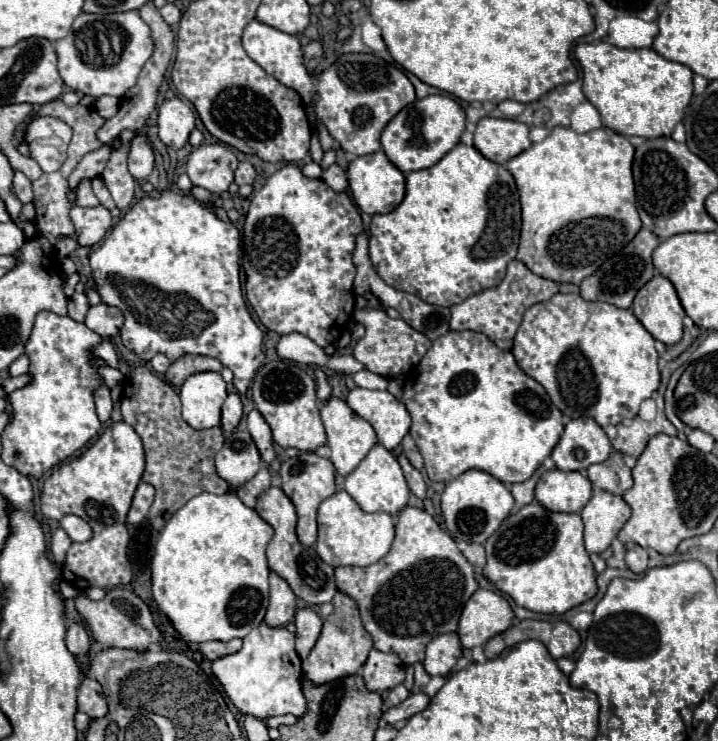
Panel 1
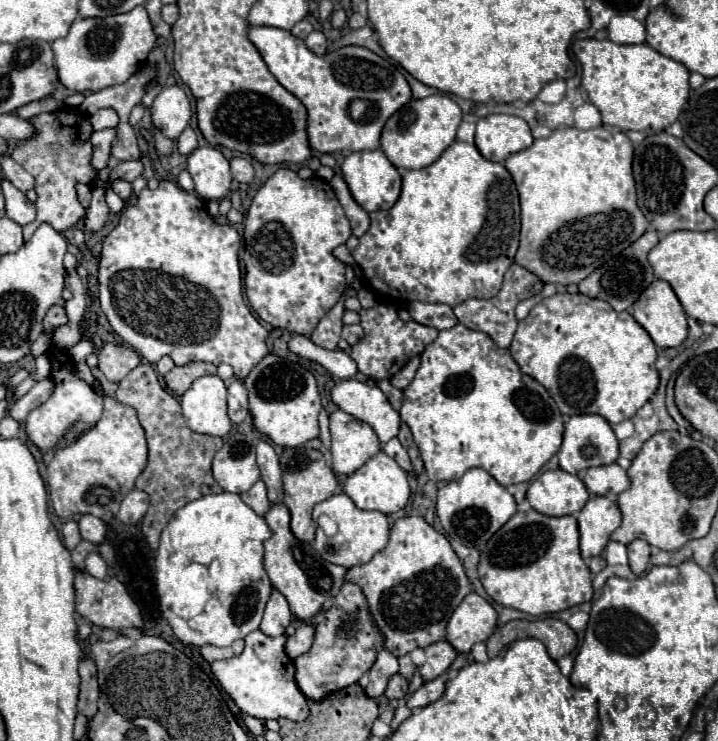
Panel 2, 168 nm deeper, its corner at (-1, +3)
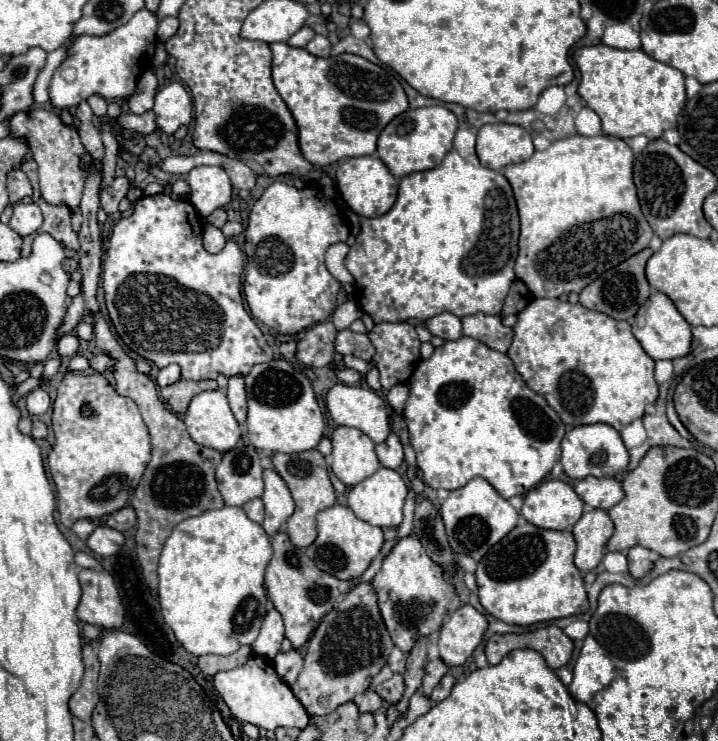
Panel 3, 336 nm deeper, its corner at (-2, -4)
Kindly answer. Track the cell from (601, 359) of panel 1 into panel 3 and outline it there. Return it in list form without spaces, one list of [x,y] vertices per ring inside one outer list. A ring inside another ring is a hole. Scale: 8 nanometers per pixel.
[[[536,298],[518,314],[518,322],[512,330],[514,340],[506,354],[514,362],[528,388],[544,396],[560,420],[568,426],[604,422],[620,432],[630,422],[642,418],[646,406],[654,404],[658,398],[654,360],[644,352],[644,348],[640,348],[640,342],[632,336],[628,322],[588,310],[582,304],[560,302],[558,298]]]

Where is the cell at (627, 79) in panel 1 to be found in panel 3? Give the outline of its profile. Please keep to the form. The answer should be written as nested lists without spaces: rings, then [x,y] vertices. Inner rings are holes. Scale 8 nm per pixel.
[[[618,22],[604,30],[602,44],[576,50],[574,62],[582,74],[578,94],[584,98],[586,106],[600,116],[604,134],[616,138],[632,138],[642,134],[656,140],[664,130],[676,128],[678,114],[686,102],[684,74],[636,48],[640,48],[638,32],[632,26]]]

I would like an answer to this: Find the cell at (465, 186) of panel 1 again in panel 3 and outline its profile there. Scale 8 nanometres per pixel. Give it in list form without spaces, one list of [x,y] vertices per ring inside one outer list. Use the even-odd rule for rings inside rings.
[[[450,150],[436,168],[404,176],[400,180],[400,190],[398,190],[396,204],[386,214],[376,216],[376,218],[364,218],[360,222],[360,232],[356,236],[354,246],[350,246],[350,252],[348,252],[344,264],[346,264],[348,272],[354,276],[354,280],[356,280],[356,294],[358,294],[358,304],[360,304],[362,312],[368,314],[376,324],[380,324],[380,322],[398,324],[398,322],[408,322],[408,320],[426,322],[432,316],[442,314],[442,312],[450,312],[450,314],[454,314],[458,318],[472,316],[472,314],[478,314],[478,312],[500,314],[504,298],[506,298],[506,294],[510,290],[510,284],[516,280],[516,276],[514,276],[514,260],[518,256],[518,232],[520,232],[518,210],[516,210],[516,202],[514,202],[514,196],[512,196],[512,188],[510,188],[508,180],[504,178],[504,174],[482,166],[478,156],[462,158],[456,150]]]

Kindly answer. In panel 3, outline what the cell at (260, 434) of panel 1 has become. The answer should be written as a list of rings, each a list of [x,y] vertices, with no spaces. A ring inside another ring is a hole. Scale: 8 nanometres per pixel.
[[[272,468],[264,470],[264,486],[266,488],[262,494],[262,502],[266,506],[266,518],[262,526],[268,536],[274,536],[276,532],[284,530],[288,516],[292,516],[294,500],[284,480]]]

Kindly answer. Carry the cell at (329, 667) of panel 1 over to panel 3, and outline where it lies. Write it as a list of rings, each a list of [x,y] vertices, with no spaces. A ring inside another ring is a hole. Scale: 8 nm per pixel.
[[[360,582],[344,600],[328,612],[306,646],[304,668],[292,686],[294,696],[302,702],[310,716],[334,712],[340,704],[354,700],[356,694],[368,690],[372,678],[386,664],[394,642],[384,626],[378,610],[378,598],[372,582]]]

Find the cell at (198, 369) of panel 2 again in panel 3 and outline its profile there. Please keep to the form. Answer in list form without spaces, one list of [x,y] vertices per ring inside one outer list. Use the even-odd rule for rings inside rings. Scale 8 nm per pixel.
[[[178,380],[176,384],[170,384],[166,388],[160,390],[160,396],[168,402],[168,406],[178,412],[184,414],[188,410],[190,400],[206,390],[216,390],[218,384],[216,380],[202,380],[202,382],[192,382],[192,380]]]

